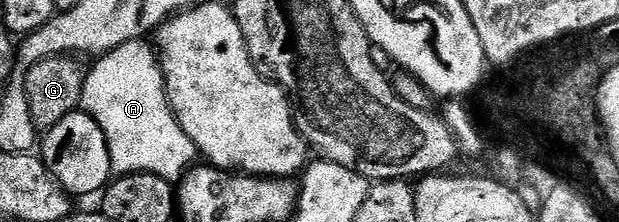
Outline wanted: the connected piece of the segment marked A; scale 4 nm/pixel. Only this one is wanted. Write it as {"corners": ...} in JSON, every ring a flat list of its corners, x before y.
{"corners":[[147,39,131,40,99,57,92,72,90,68,84,77,80,108,98,122,108,143,113,173,149,172,179,182,197,163,198,153,176,121,168,103,162,61,157,49,148,43]]}

